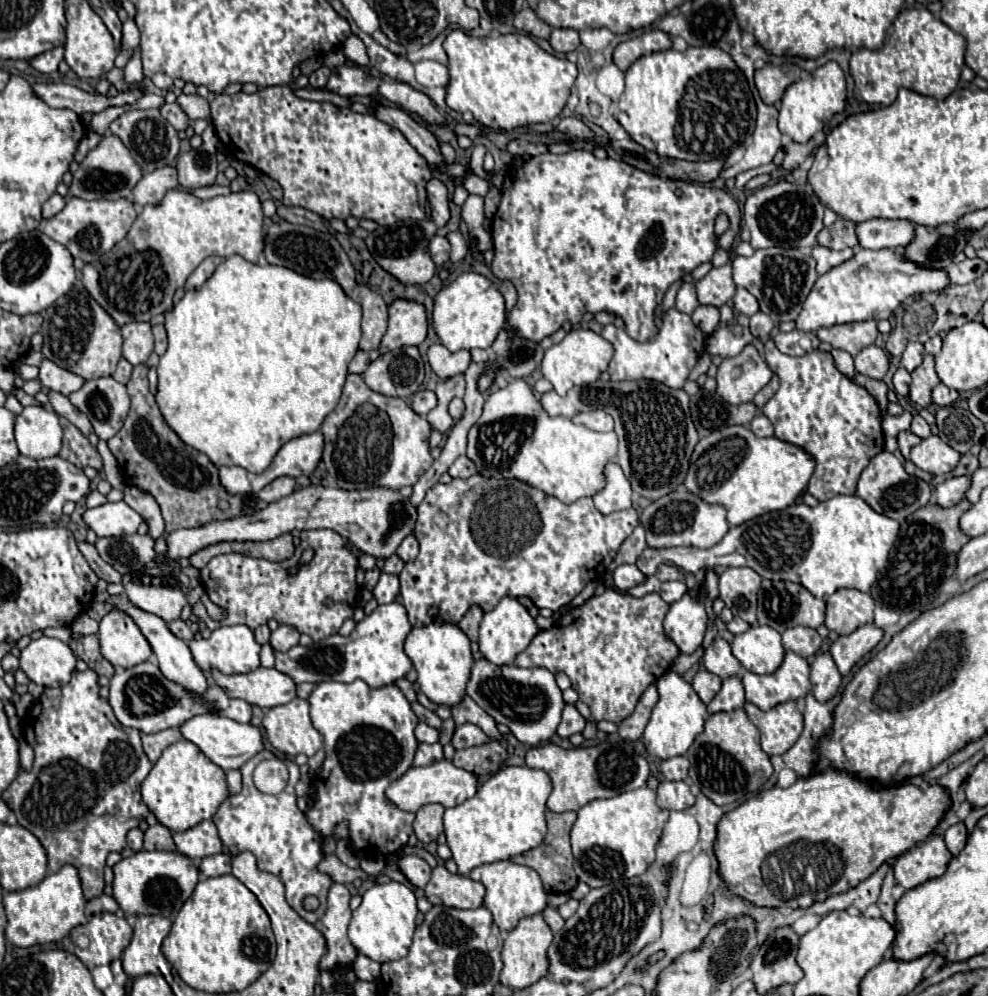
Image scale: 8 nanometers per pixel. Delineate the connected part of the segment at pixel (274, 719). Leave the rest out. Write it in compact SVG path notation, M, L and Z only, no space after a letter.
M295 698L289 704L271 708L263 718L263 728L267 734L267 742L275 750L279 750L287 756L297 756L297 754L313 756L323 746L323 736L313 728L311 718L309 718L309 702L301 700L301 698Z

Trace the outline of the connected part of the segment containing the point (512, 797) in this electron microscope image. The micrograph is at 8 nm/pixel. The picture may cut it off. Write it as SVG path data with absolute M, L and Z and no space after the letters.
M505 766L499 772L495 772L487 782L483 782L477 788L477 794L463 804L445 810L443 824L445 824L445 836L447 846L453 852L453 860L459 866L459 874L469 874L473 868L489 862L509 860L515 854L523 854L527 850L533 850L539 846L547 834L545 824L545 812L547 812L547 798L551 794L551 778L543 770L533 770L527 766Z

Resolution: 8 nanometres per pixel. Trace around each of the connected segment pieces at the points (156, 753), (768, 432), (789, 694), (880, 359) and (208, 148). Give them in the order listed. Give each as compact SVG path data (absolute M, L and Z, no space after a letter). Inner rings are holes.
M169 728L169 730L157 732L157 734L141 734L143 748L145 748L145 754L151 760L151 764L155 764L159 760L161 752L167 746L171 746L173 742L177 742L179 738L181 738L181 732L177 728Z
M757 414L753 418L753 422L751 422L751 432L757 434L757 436L773 436L773 426L771 426L771 422L769 422L767 416Z
M791 650L785 654L783 664L773 674L759 676L745 672L741 680L747 700L761 710L771 710L781 702L805 698L811 690L809 662Z
M871 344L867 348L863 348L857 356L855 356L855 372L865 374L869 378L881 380L885 376L889 368L889 356L885 350L881 350L879 346Z
M209 124L203 132L203 146L199 150L189 150L179 154L177 158L177 174L179 174L179 184L187 188L201 188L201 186L211 186L217 176L217 160L215 160L215 150L217 150L217 134L215 128Z

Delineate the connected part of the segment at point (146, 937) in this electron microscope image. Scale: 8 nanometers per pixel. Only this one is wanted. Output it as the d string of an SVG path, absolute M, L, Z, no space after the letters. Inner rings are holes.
M139 914L133 926L133 938L123 950L123 970L135 978L143 974L161 974L171 978L171 966L161 952L161 942L171 930L171 920L165 916Z

